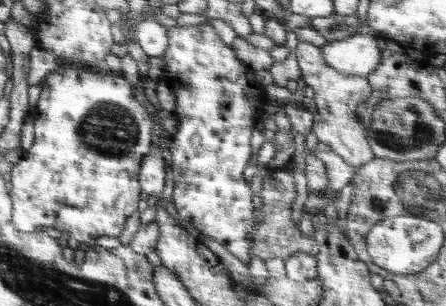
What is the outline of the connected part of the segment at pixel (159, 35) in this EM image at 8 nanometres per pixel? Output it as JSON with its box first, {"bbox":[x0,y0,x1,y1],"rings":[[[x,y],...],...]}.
{"bbox":[135,17,169,57],"rings":[[[147,17],[139,23],[135,23],[135,40],[142,48],[143,52],[149,56],[160,57],[165,53],[167,45],[169,45],[169,38],[167,38],[167,31],[164,25],[155,21],[154,18]]]}

